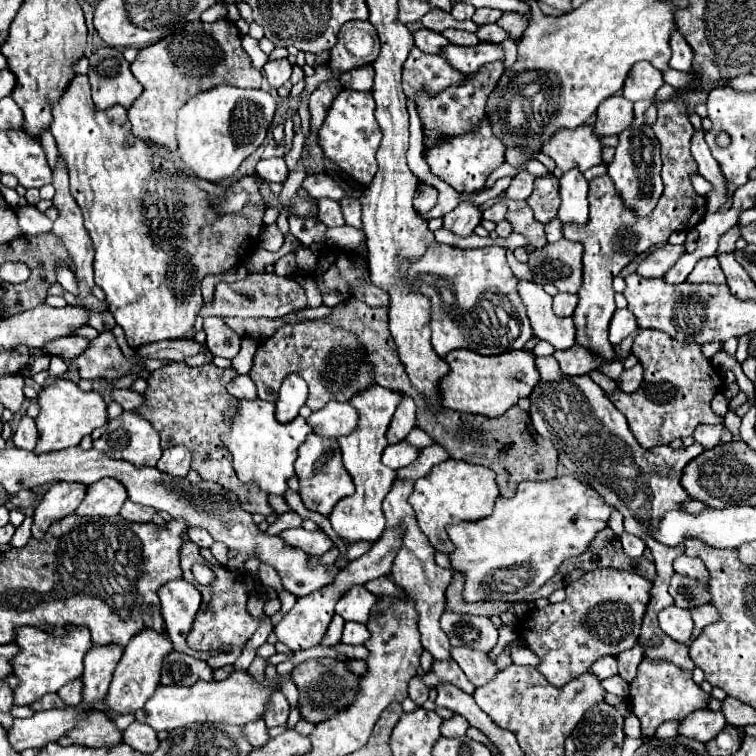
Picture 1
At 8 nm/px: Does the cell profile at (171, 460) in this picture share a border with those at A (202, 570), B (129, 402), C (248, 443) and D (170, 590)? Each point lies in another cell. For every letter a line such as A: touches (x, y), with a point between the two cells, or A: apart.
A: apart
B: apart
C: apart
D: apart

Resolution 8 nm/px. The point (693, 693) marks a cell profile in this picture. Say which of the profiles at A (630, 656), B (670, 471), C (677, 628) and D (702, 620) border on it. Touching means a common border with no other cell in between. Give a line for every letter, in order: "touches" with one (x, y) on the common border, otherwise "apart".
A: touches (636, 670)
B: touches (670, 661)
C: apart
D: apart

